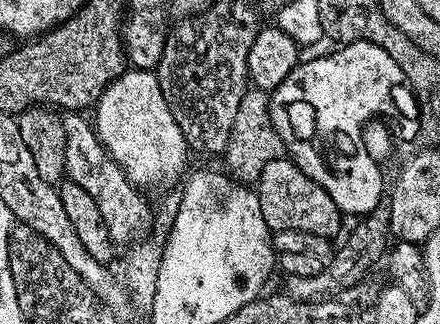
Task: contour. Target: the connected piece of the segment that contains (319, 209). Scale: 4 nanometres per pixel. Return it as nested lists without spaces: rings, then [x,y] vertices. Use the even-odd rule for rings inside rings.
[[[285,156],[277,157],[258,177],[256,192],[260,199],[260,211],[266,220],[266,226],[272,231],[280,229],[295,229],[296,231],[308,231],[312,235],[320,235],[327,239],[334,236],[342,229],[344,214],[336,207],[332,195],[324,191],[300,167],[295,161]]]

